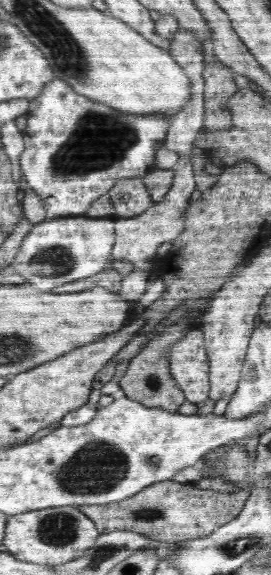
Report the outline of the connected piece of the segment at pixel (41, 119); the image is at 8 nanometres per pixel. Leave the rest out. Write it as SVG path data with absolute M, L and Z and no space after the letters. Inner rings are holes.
M64 79L47 82L42 92L29 101L27 127L23 130L24 152L20 156L22 181L40 195L48 206L45 220L80 216L90 204L106 194L116 182L144 177L153 171L156 152L164 147L170 119L164 113L136 115L118 112L112 107L92 101L76 91Z

